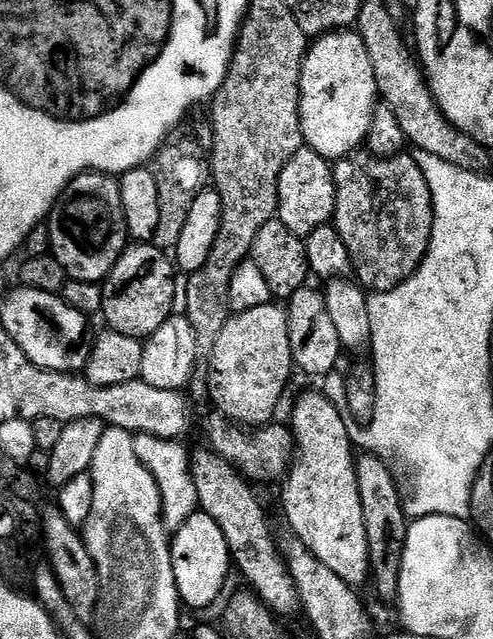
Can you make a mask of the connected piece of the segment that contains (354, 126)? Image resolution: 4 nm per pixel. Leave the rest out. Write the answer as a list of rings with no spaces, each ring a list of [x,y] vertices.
[[[355,30],[332,31],[314,39],[308,45],[299,74],[298,118],[301,123],[304,147],[310,148],[329,162],[346,159],[364,145],[379,97],[365,44]]]

